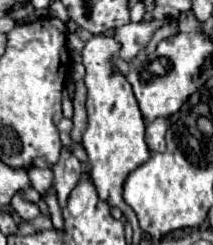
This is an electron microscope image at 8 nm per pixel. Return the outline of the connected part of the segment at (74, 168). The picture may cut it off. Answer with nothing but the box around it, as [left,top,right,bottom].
[51,147,83,205]

